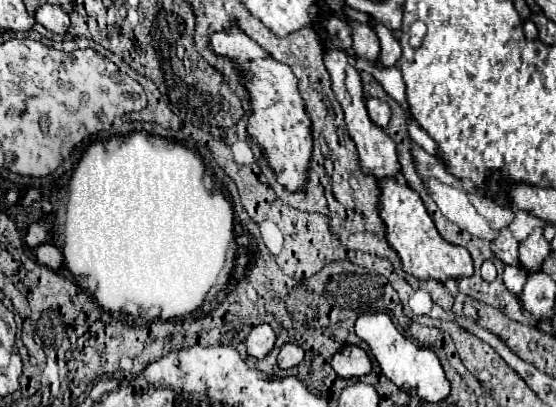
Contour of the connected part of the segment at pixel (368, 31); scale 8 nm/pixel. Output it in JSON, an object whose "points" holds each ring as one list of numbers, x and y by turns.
{"points":[[350,21,350,25,352,25,354,33,352,33,352,47,350,47,348,53,364,57,368,61,378,61,380,43,378,43,378,37,376,37,374,29,368,27,368,25,356,23,356,21]]}

